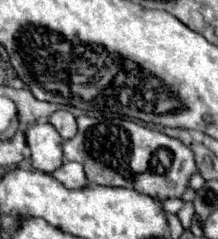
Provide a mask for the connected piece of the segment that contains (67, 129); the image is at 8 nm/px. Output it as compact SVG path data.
M56 111L56 113L52 113L52 117L48 121L54 125L54 129L60 133L60 137L64 141L68 141L76 135L76 117L72 113Z

